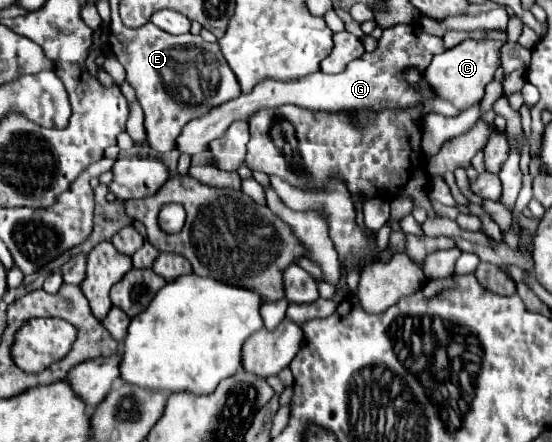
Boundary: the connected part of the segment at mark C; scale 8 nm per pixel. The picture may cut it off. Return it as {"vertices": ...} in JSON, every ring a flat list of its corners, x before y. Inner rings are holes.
{"vertices":[[467,38,455,48,449,48,443,54,437,54,429,64,429,68,425,70,425,80,431,84,433,92,439,98,449,100,459,110,465,110,483,98,485,86,493,80,495,70,501,66,499,50,503,44,505,42,493,40,493,38,481,38,481,40]]}

